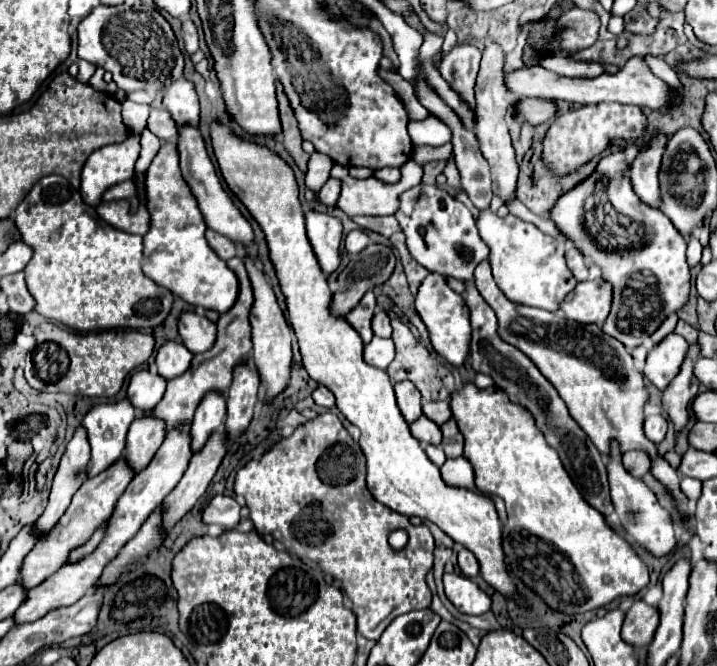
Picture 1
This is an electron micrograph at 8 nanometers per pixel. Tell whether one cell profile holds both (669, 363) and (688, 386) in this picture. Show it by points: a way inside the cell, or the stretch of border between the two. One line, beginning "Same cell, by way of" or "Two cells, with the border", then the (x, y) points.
Two cells, with the border (660, 394), (679, 372), (679, 367), (682, 366), (683, 359), (688, 351), (688, 344)

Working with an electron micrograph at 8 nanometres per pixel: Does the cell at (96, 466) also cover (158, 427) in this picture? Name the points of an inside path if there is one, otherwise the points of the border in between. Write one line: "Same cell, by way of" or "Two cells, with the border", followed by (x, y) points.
Two cells, with the border (122, 458), (126, 445), (126, 436), (129, 432), (129, 427), (131, 426), (131, 423), (133, 423), (133, 421), (136, 419), (137, 413)

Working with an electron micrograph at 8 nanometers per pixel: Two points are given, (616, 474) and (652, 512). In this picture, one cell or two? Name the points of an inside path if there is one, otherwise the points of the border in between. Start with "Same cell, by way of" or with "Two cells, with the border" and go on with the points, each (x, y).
Same cell, by way of (637, 493)

